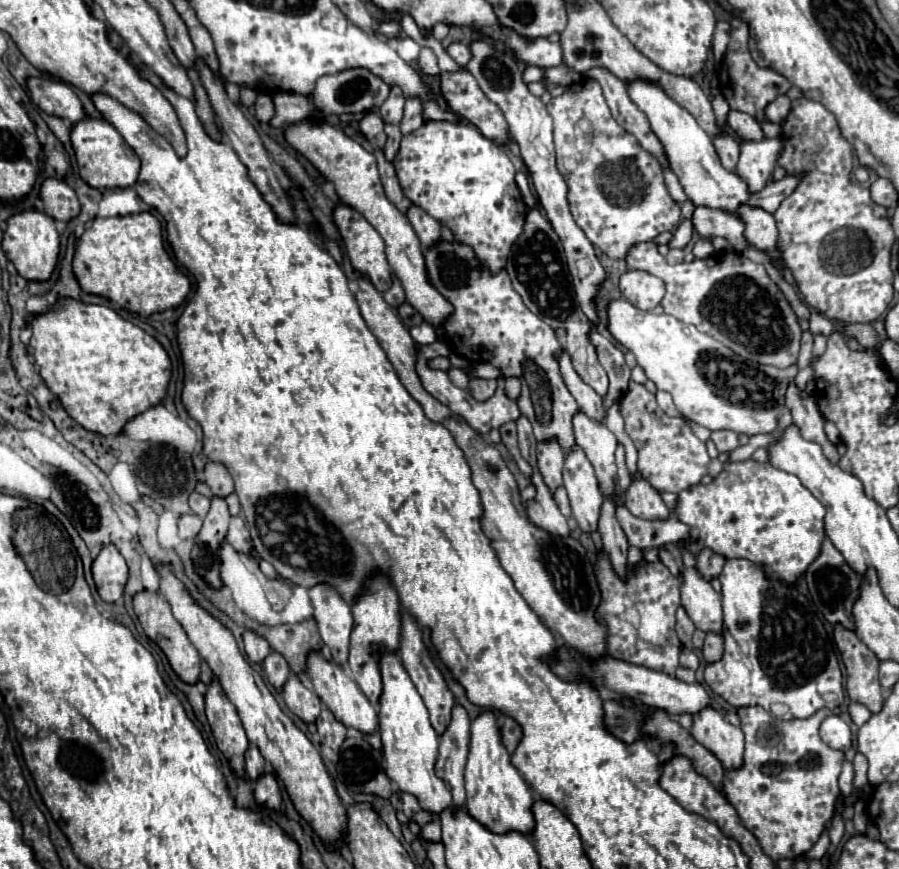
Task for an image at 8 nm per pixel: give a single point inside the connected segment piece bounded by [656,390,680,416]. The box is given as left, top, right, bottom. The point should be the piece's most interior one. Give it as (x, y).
(664, 399)

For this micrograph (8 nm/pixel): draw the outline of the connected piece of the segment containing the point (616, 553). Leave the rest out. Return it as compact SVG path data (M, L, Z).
M604 500L602 506L602 518L600 518L600 528L598 528L600 536L602 536L602 544L604 550L612 562L614 572L626 580L626 556L628 556L628 540L618 524L618 520L614 518L614 504L610 500Z

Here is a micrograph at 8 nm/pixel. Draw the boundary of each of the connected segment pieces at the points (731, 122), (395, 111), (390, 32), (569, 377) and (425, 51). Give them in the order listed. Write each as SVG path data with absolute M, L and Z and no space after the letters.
M730 110L726 116L726 124L744 140L762 140L764 138L760 124L754 118L750 118L750 114Z
M394 86L390 90L390 96L386 98L386 102L378 108L380 118L390 124L400 124L402 114L404 114L404 102L406 102L406 98L404 98L402 90L398 86Z
M388 22L388 24L380 24L376 30L380 36L384 38L400 38L400 26L396 22Z
M562 352L558 364L560 364L560 374L562 374L564 382L566 382L566 388L568 388L570 394L576 398L580 410L582 410L588 418L594 418L596 422L604 422L606 412L604 412L604 406L602 406L602 398L600 398L588 384L584 384L584 382L580 380L580 376L574 372L572 362L570 362L570 356L568 356L566 352Z
M422 48L418 60L420 60L420 68L422 68L424 74L428 74L428 76L436 76L436 74L440 72L440 68L438 68L438 60L436 60L436 54L434 54L430 48Z

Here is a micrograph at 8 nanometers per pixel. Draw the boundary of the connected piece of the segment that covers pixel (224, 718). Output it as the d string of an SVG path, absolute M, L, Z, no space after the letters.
M218 680L208 686L206 694L206 716L216 740L218 750L226 756L230 770L238 778L246 778L244 770L244 752L248 750L248 738L242 728L240 716L234 704L226 698Z

